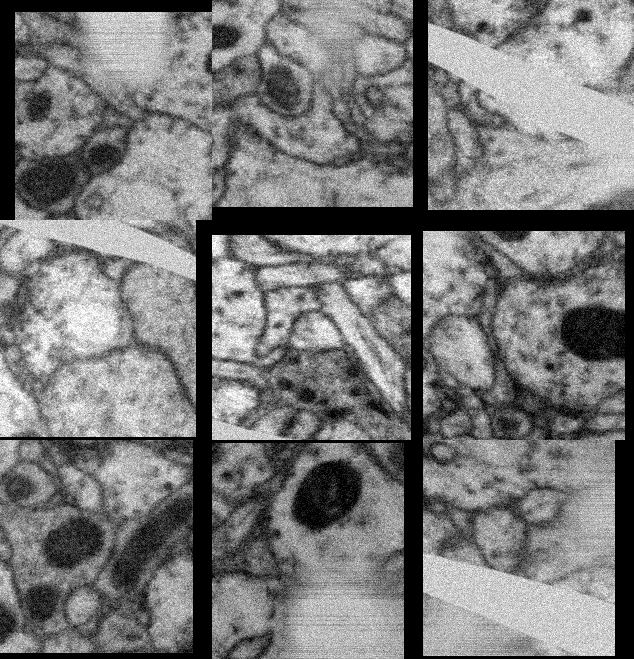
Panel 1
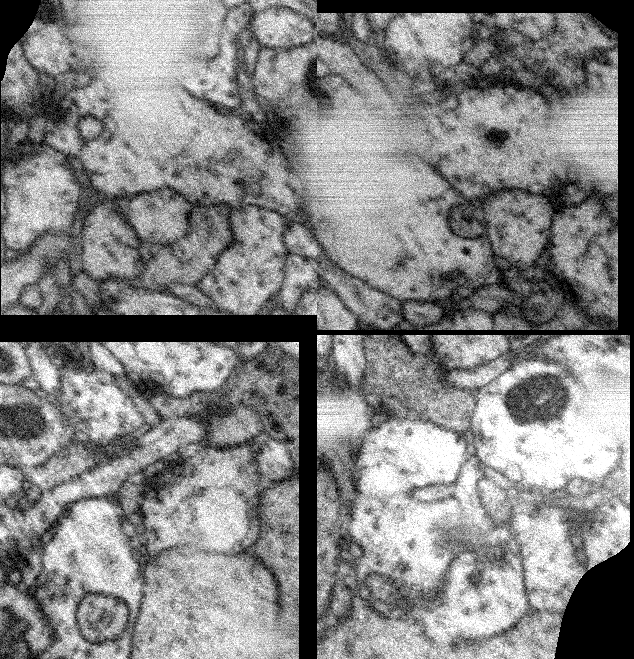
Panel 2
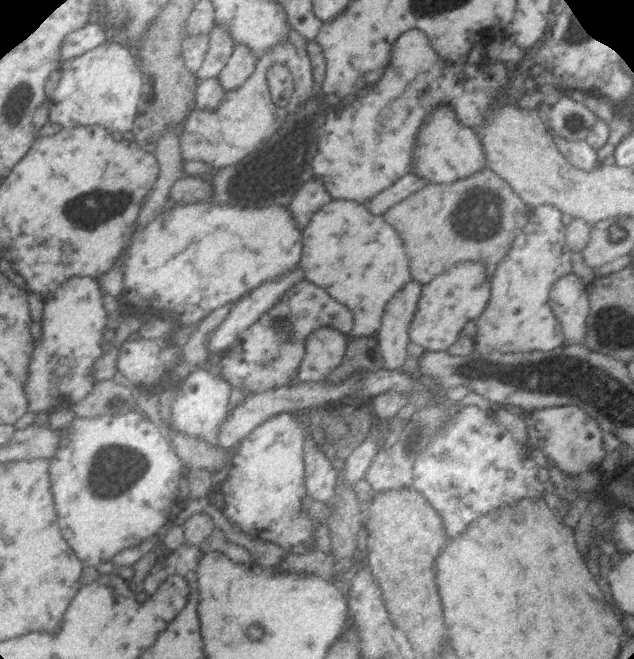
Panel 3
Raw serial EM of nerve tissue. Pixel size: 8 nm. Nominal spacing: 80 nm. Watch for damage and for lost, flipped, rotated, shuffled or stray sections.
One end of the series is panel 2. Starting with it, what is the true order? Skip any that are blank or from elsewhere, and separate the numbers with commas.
2, 1, 3

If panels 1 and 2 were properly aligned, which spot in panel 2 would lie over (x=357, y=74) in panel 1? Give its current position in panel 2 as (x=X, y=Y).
(x=266, y=36)

